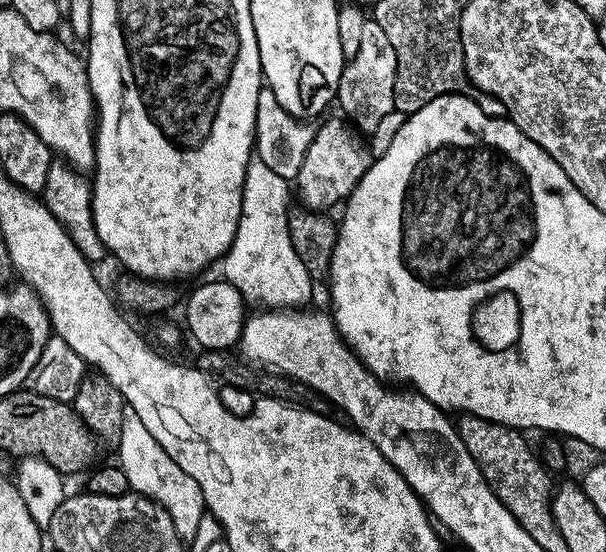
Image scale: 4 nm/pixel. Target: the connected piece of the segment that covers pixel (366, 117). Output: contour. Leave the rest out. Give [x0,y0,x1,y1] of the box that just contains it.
[337,18,397,134]

